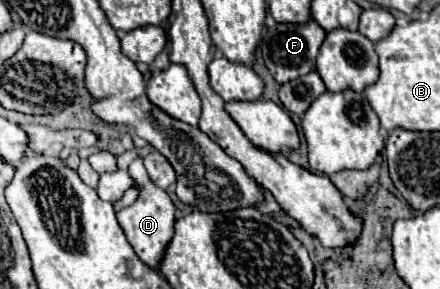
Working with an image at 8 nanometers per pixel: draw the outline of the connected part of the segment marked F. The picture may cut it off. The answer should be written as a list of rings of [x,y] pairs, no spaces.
[[[310,20],[306,24],[274,24],[266,30],[260,42],[262,58],[266,62],[266,68],[274,76],[278,84],[286,84],[298,76],[304,76],[308,72],[316,70],[316,58],[318,50],[326,38],[326,30],[318,26],[318,22]]]

